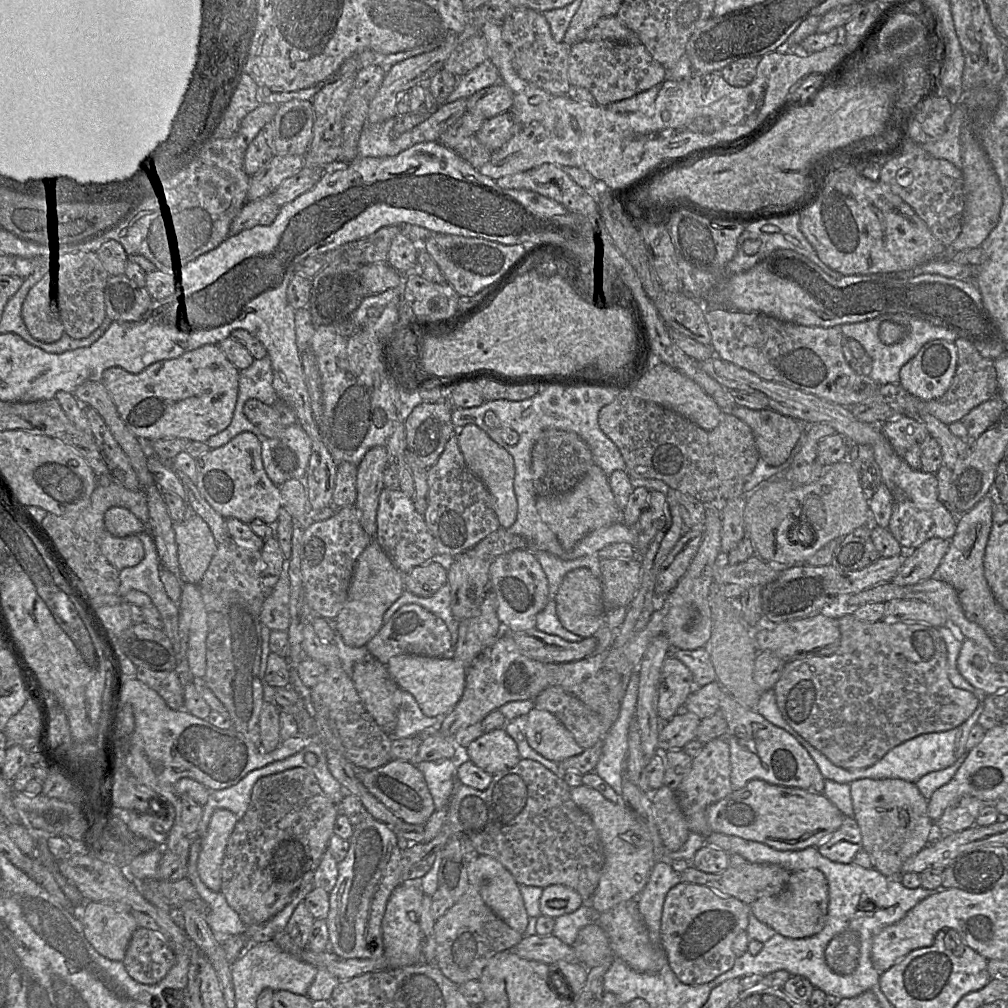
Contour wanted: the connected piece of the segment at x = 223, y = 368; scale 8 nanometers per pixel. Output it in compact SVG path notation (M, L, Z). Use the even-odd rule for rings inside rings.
M206 344L177 358L155 362L138 374L111 367L104 372L102 383L128 428L144 441L185 438L207 442L232 421L240 392L240 370L227 358L219 344Z

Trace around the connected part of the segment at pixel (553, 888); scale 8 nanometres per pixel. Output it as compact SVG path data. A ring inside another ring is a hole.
M550 885L543 888L540 898L542 915L553 919L577 910L584 903L579 893L564 885Z

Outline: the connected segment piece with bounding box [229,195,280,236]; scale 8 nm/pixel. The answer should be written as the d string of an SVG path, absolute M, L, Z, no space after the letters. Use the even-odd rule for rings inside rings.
M272 195L255 201L248 201L232 222L229 236L235 236L243 230L256 226L272 224L279 210L280 207L274 202Z

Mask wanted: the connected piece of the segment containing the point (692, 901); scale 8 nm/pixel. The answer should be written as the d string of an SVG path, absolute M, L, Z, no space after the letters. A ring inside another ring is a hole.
M680 882L664 900L661 917L661 946L676 977L687 985L701 985L730 970L736 960L732 946L735 938L746 932L750 905L711 888Z

